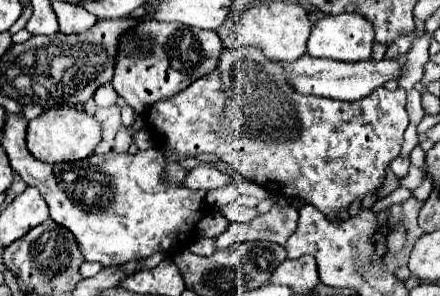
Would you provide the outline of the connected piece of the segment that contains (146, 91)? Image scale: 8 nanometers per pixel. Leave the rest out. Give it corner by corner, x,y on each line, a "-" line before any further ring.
143,20
131,34
121,38
121,50
117,58
117,70
113,76
113,88
117,94
135,110
145,112
157,100
165,100
181,90
185,90
197,78
203,78
215,70
223,46
217,32
197,30
191,26
181,26
179,22
159,22

